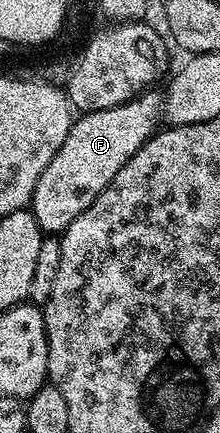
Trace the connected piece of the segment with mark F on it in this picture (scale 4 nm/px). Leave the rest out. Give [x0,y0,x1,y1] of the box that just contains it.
[30,89,162,233]

